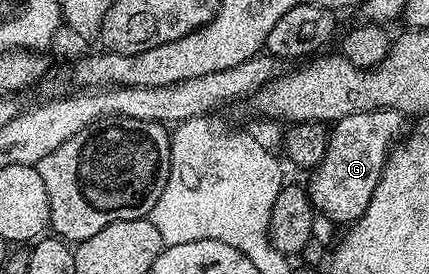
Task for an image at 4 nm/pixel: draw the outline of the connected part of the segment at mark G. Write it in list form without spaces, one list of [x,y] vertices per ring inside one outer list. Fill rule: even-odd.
[[[379,110],[351,114],[332,125],[326,154],[310,175],[314,176],[307,181],[309,197],[320,215],[322,212],[327,219],[348,226],[367,210],[367,202],[371,202],[371,194],[375,194],[375,186],[379,186],[389,153],[395,142],[402,139],[401,120],[400,112]]]

